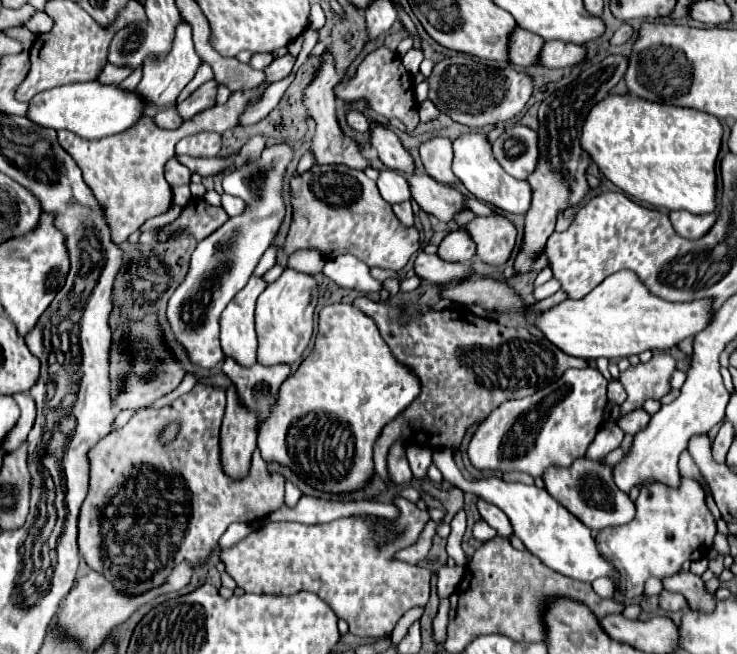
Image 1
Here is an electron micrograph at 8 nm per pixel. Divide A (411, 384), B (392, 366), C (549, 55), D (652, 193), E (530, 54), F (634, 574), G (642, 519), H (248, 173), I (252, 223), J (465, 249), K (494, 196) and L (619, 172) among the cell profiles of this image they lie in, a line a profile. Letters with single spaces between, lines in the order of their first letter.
A B
C
D L
E
F G
H I
J
K

